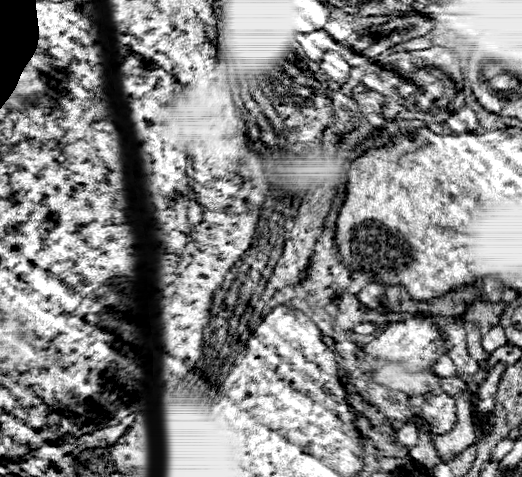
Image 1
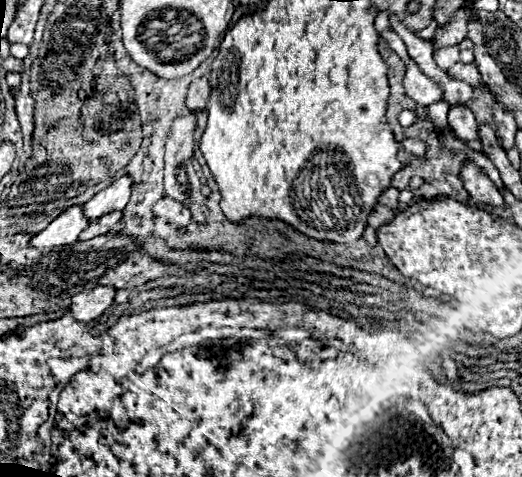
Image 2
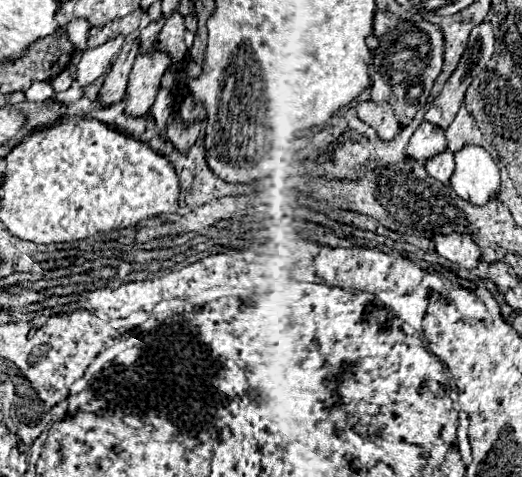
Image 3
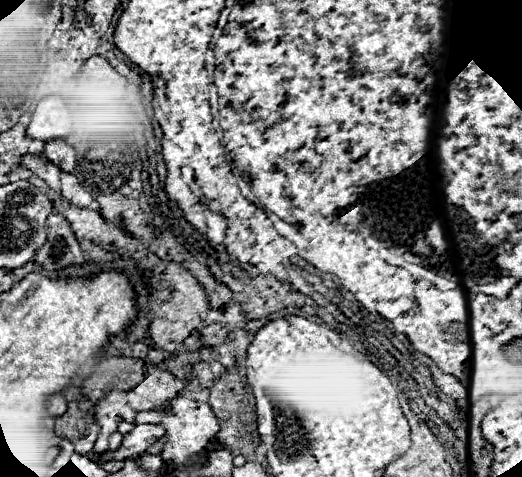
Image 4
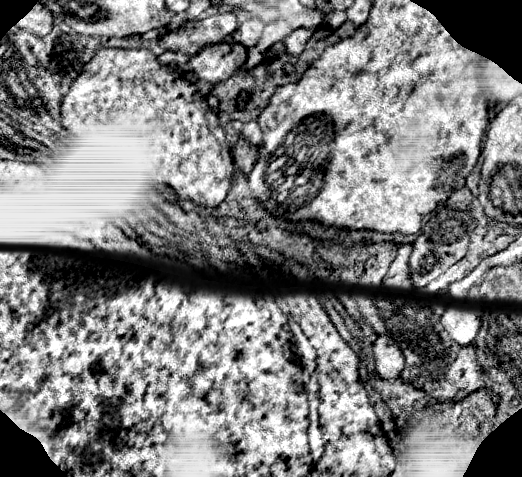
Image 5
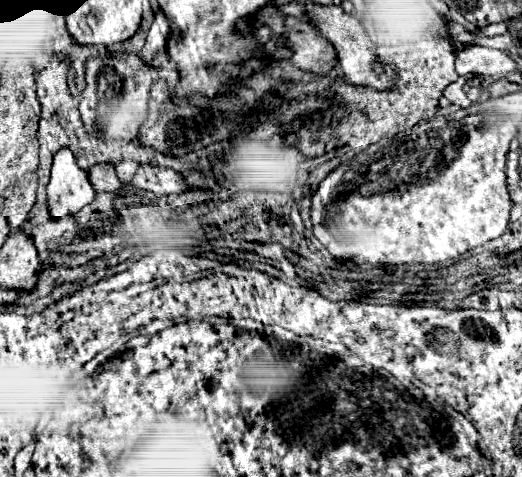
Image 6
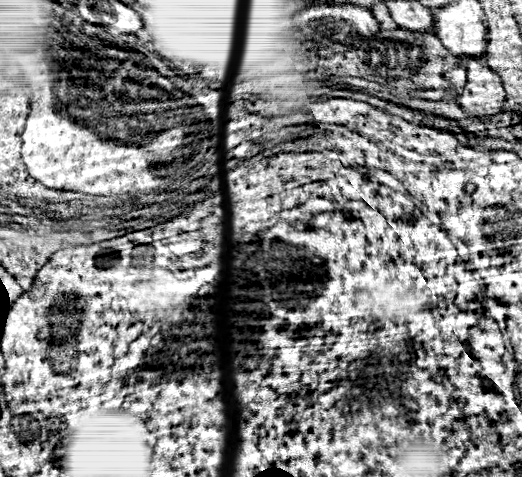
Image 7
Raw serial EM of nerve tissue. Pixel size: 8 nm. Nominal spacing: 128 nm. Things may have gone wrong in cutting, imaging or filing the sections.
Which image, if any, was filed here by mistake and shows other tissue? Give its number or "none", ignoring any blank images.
none

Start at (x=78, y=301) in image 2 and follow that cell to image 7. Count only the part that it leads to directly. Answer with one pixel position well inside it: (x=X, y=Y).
(x=483, y=98)

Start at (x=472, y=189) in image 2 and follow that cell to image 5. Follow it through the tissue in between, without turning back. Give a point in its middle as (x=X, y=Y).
(x=216, y=63)

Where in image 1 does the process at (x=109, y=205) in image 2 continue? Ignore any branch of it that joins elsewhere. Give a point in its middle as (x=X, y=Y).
(x=334, y=66)

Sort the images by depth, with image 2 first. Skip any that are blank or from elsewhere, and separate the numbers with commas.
2, 5, 3, 1, 4, 6, 7

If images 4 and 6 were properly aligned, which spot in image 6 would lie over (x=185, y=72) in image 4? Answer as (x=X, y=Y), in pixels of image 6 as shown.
(x=66, y=355)

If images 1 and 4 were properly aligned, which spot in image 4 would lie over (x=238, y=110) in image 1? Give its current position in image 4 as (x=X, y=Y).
(x=176, y=142)

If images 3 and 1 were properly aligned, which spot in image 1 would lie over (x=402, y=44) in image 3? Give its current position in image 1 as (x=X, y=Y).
(x=426, y=93)

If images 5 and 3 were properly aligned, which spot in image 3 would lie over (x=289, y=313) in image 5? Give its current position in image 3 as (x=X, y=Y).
(x=348, y=294)

